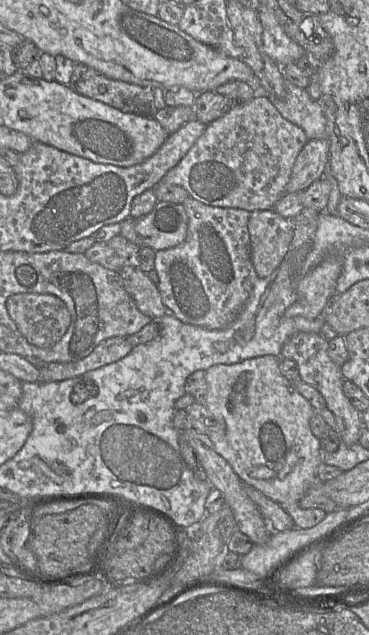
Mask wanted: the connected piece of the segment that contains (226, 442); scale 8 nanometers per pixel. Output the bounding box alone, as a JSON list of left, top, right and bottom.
[202,355,327,529]

